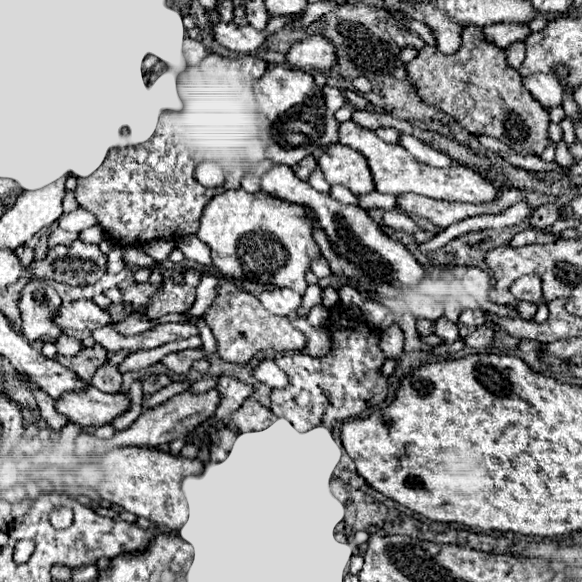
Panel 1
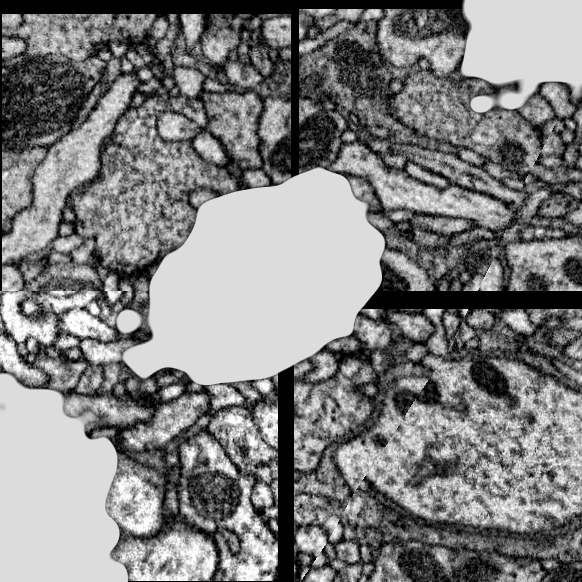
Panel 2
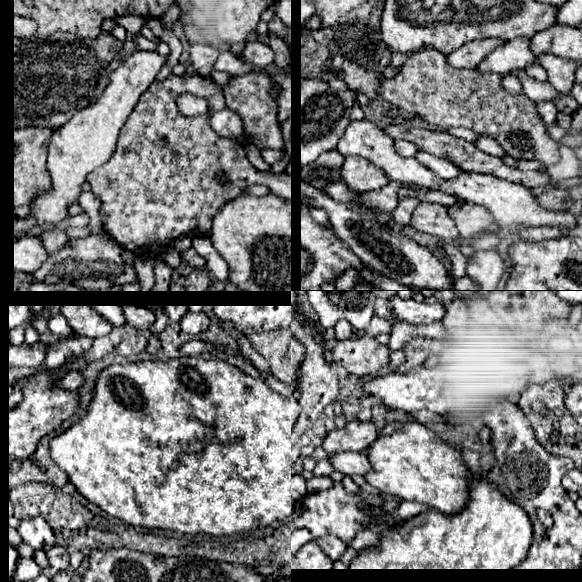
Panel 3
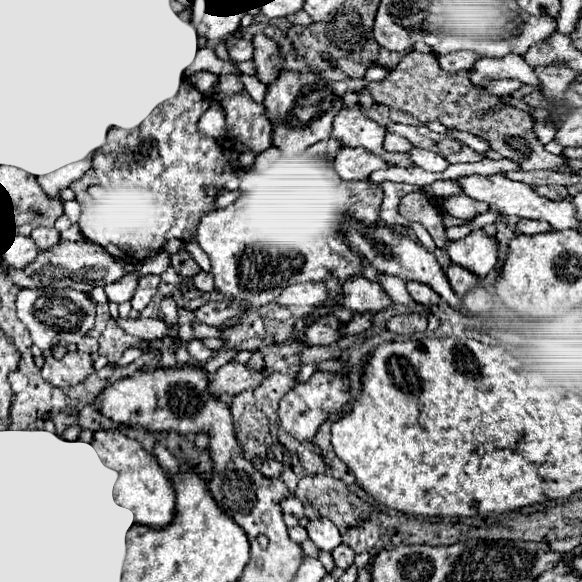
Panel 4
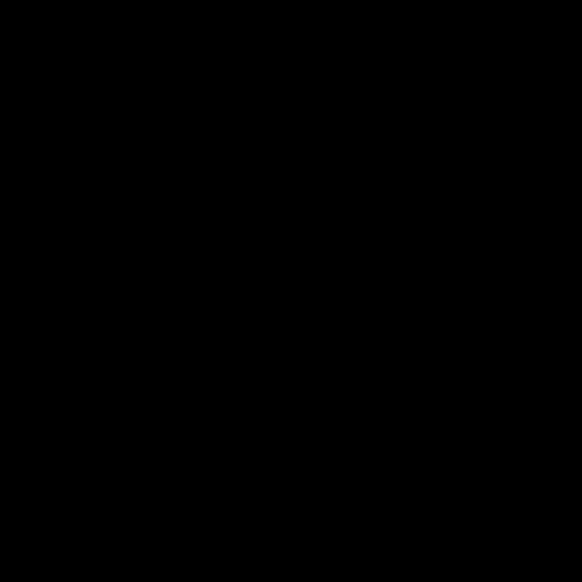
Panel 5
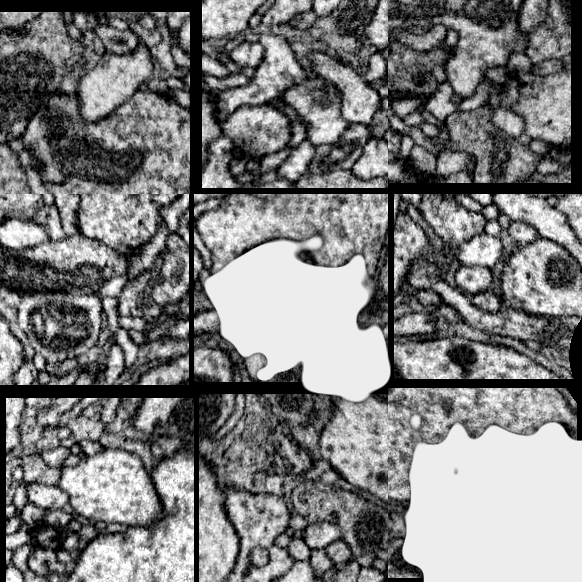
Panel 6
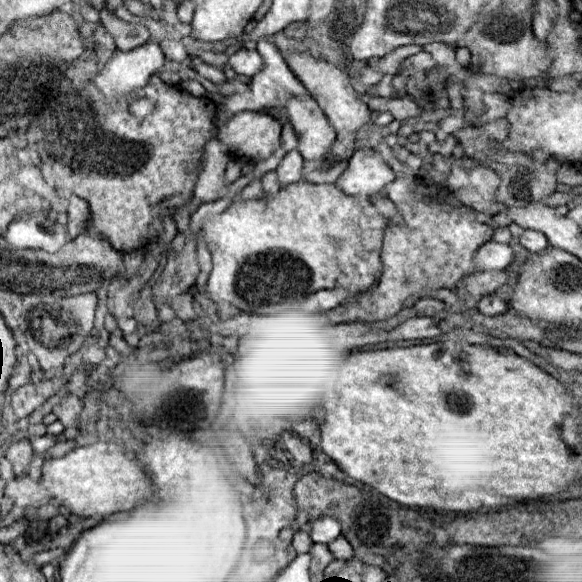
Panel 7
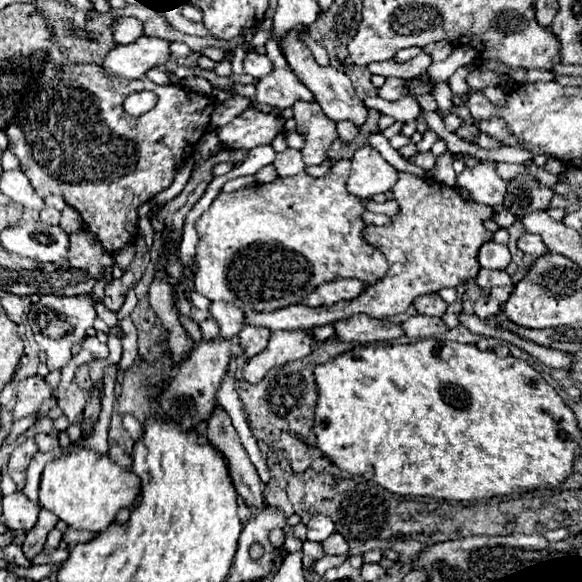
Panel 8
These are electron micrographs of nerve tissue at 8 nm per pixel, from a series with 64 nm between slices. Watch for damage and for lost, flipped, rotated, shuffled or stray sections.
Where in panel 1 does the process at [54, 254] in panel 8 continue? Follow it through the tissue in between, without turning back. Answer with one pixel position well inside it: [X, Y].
[3, 268]

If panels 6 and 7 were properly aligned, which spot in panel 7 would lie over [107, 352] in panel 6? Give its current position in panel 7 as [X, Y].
[100, 351]

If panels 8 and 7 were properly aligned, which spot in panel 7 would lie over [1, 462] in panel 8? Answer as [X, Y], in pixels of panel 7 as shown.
[0, 458]

